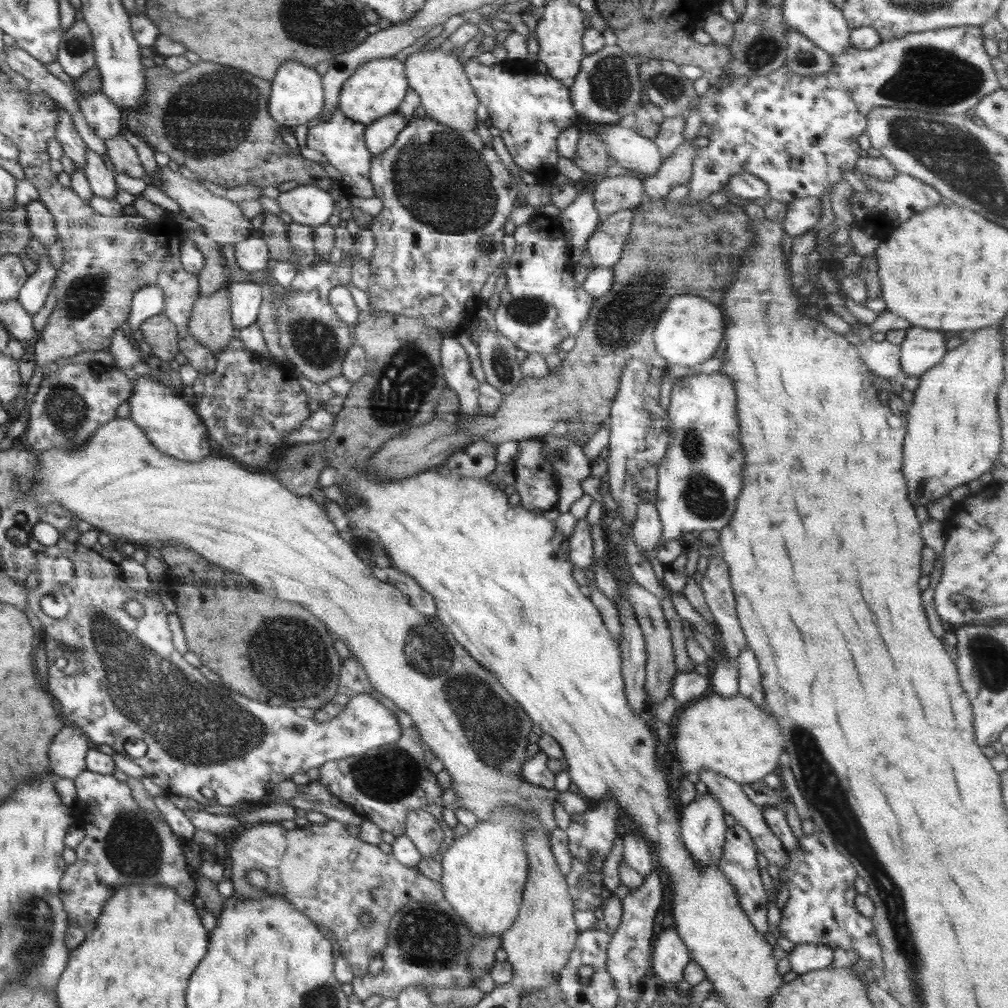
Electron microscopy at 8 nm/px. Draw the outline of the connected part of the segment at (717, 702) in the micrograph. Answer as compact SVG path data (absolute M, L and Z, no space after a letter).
M739 693L732 698L722 698L712 694L684 710L678 720L676 735L671 740L671 748L676 752L684 773L699 774L702 770L710 770L726 775L742 785L763 780L765 776L779 768L784 743L776 718L772 713L762 712L752 700L744 698Z

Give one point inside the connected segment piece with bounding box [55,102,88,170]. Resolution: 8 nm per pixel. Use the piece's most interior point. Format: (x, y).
(74, 148)

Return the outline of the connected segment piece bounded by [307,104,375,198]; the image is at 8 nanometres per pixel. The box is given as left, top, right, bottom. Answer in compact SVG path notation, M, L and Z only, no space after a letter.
M337 104L337 108L328 120L308 128L307 132L307 147L322 152L328 158L330 164L342 174L342 180L339 182L346 194L358 198L372 198L375 196L374 187L370 180L373 156L365 145L366 127L365 124L346 118Z

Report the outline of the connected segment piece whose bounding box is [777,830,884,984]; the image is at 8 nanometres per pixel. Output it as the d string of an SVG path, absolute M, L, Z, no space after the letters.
M815 831L810 836L804 835L798 838L799 849L787 851L787 867L780 869L780 878L784 881L786 890L788 890L788 900L781 910L781 920L777 925L782 936L788 938L796 945L826 945L831 949L845 948L855 950L861 958L872 962L872 967L868 971L871 976L883 984L884 964L881 944L876 936L871 917L865 917L858 912L855 905L857 890L855 889L855 880L858 873L854 865L836 850L834 841L824 832Z

